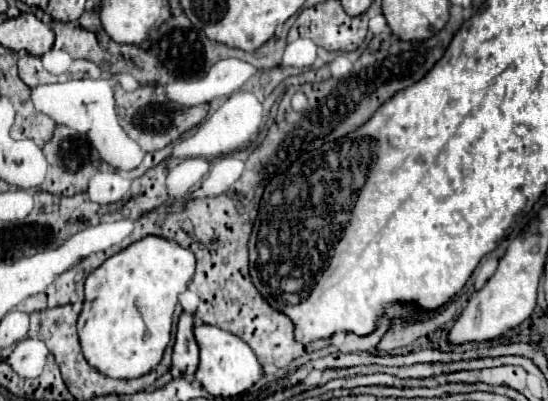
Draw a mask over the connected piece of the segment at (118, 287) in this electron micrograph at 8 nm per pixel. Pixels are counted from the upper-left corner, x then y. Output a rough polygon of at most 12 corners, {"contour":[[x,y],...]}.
{"contour":[[141,238],[85,280],[85,360],[149,374],[195,256]]}

